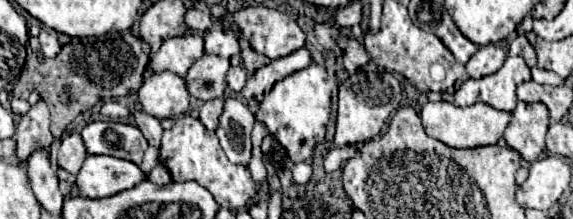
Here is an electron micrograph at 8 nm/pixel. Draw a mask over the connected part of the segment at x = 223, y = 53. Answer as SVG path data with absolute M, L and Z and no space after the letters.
M217 26L205 34L205 54L231 58L239 52L239 34L233 28Z

